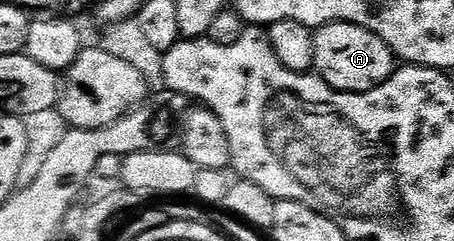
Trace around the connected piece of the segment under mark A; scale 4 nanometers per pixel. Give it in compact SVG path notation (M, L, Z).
M336 21L333 25L322 25L315 30L314 59L316 60L315 72L337 93L365 93L370 91L374 87L386 83L386 79L390 79L398 68L398 59L392 54L392 48L386 43L382 43L382 39L378 39L378 35L374 35L357 25L342 23L341 21Z

